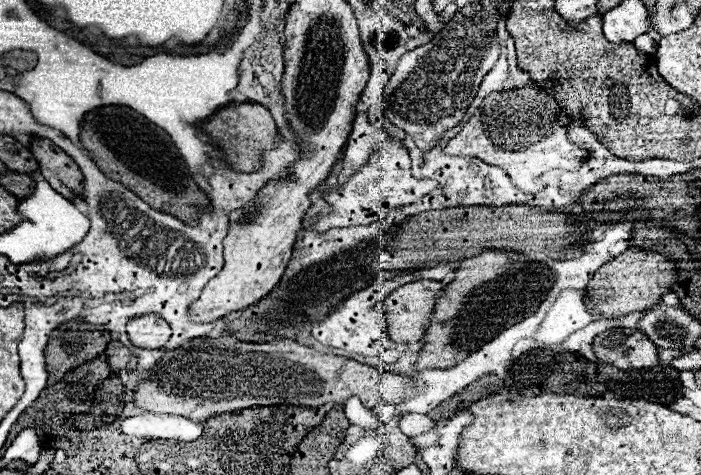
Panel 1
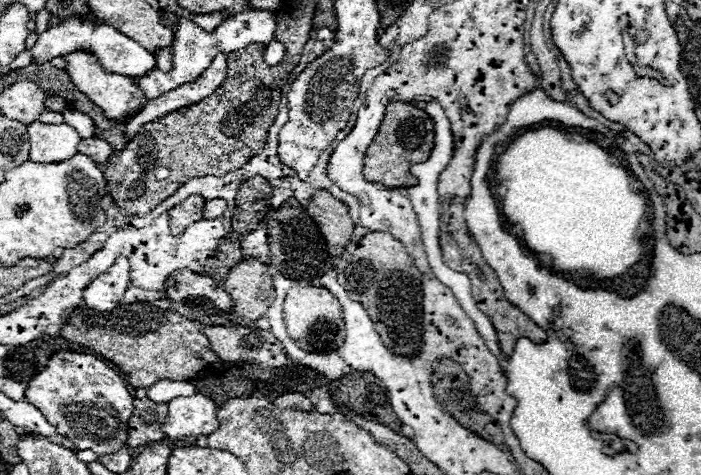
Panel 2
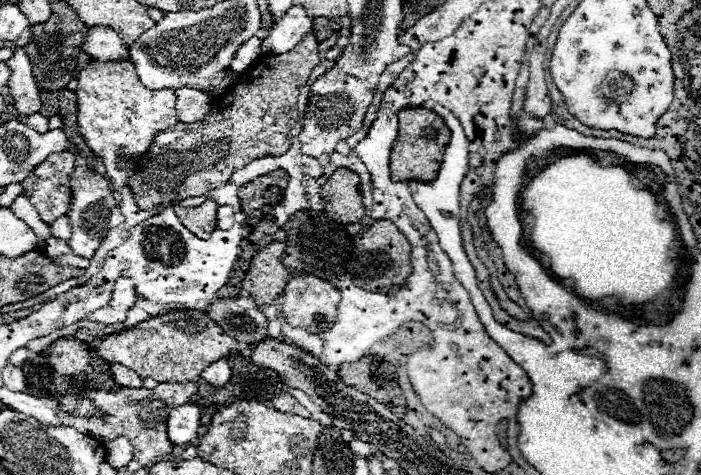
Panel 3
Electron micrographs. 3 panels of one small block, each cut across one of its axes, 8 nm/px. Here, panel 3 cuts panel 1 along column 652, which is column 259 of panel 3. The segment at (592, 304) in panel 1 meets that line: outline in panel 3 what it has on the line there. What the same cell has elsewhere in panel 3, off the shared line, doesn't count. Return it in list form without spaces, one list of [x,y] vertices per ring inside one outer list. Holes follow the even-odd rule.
[[[272,242],[262,252],[258,252],[252,262],[242,288],[250,292],[254,302],[270,304],[284,292],[284,286],[292,278],[288,268],[282,264],[282,254],[286,250],[284,242]]]

